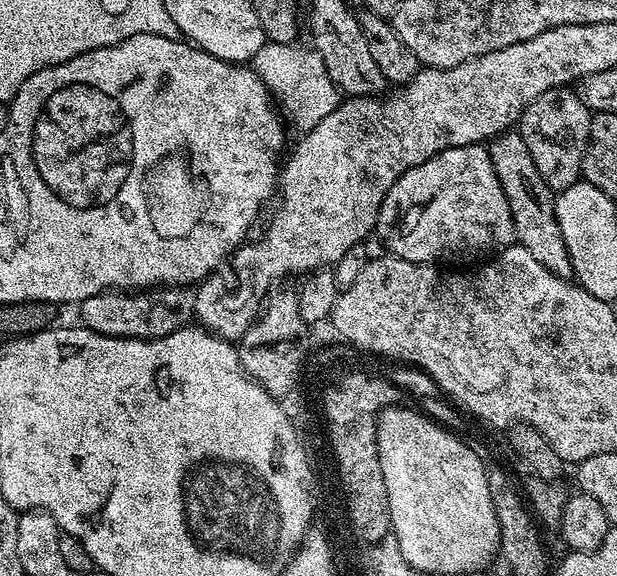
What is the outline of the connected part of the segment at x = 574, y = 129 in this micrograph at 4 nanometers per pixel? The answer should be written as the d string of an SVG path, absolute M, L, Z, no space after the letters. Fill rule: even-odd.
M558 87L539 95L539 99L523 111L519 132L549 189L560 191L582 180L581 160L588 147L591 125L591 110L585 104L585 98L569 87Z

